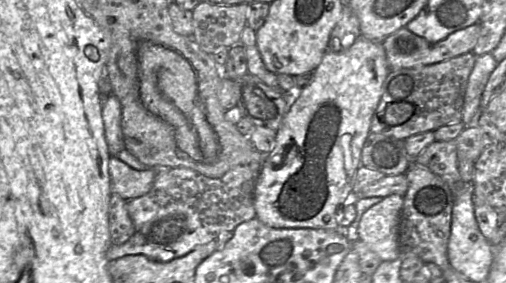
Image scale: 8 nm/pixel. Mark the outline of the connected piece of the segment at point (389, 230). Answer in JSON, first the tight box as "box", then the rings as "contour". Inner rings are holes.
{"box":[358,194,404,262],"contour":[[[392,194],[370,207],[358,225],[358,239],[363,241],[382,262],[402,256],[399,246],[399,219],[404,197]]]}

